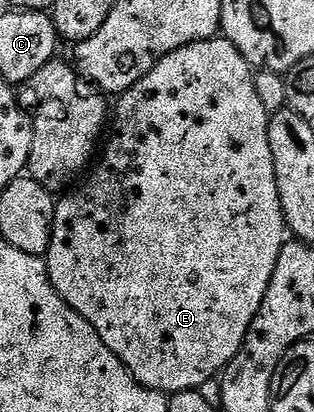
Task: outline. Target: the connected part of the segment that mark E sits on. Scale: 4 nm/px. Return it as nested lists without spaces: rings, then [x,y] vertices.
[[[220,35],[161,57],[142,80],[119,94],[117,101],[120,102],[116,105],[116,118],[110,121],[110,129],[116,134],[108,142],[103,142],[100,162],[99,157],[95,162],[96,170],[94,165],[87,174],[89,177],[85,185],[77,184],[68,191],[73,193],[65,192],[65,197],[61,196],[57,200],[52,238],[46,254],[48,274],[58,295],[62,295],[62,299],[66,299],[66,303],[74,307],[74,311],[78,311],[78,315],[82,315],[82,319],[94,327],[94,331],[98,331],[98,339],[102,339],[102,343],[106,343],[106,347],[118,355],[118,359],[130,371],[130,375],[134,375],[139,385],[165,395],[181,393],[187,389],[199,390],[204,387],[200,385],[206,384],[211,377],[219,378],[234,355],[238,355],[246,339],[246,331],[250,331],[250,323],[254,323],[262,307],[262,299],[266,299],[278,255],[286,243],[286,226],[278,195],[274,155],[270,155],[270,114],[258,99],[252,66],[238,51],[238,47],[234,47],[234,43],[224,40]]]

